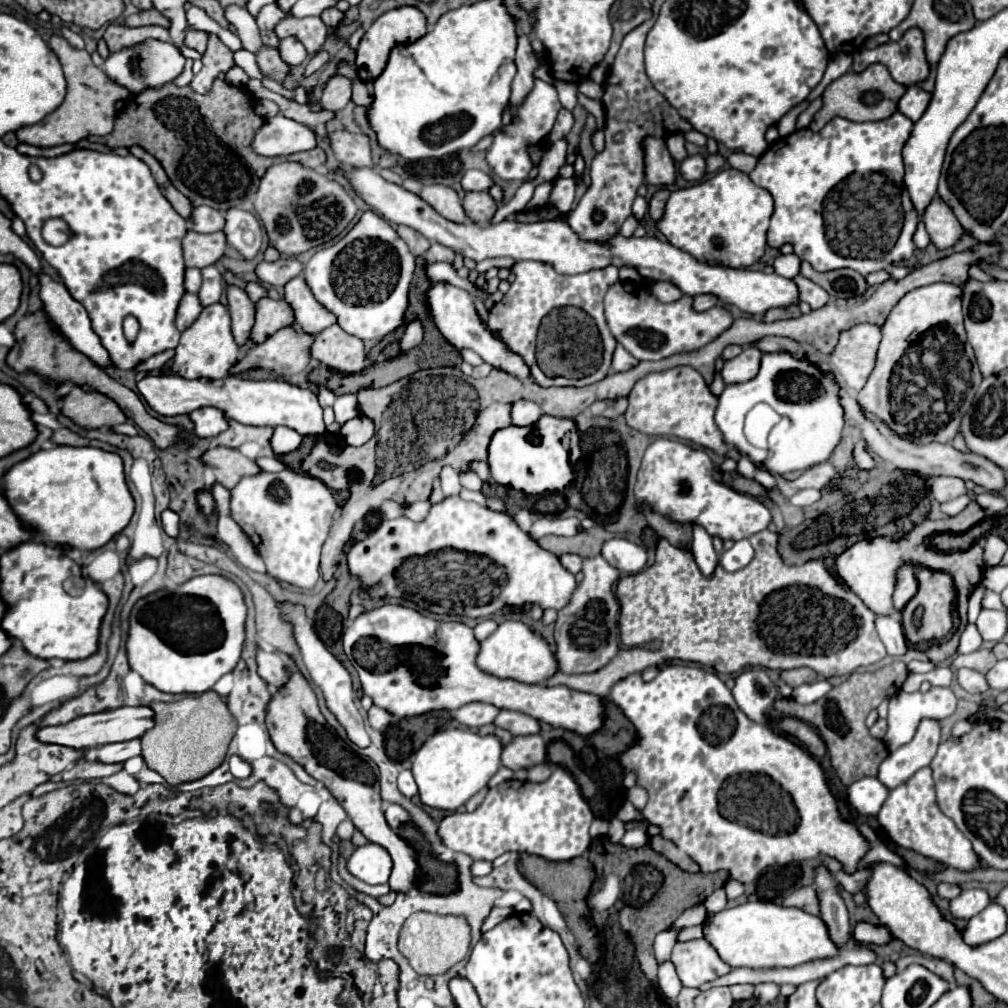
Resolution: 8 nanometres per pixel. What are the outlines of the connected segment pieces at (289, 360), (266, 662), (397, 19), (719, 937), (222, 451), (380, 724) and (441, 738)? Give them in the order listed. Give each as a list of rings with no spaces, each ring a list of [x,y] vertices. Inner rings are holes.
[[[286,327],[268,337],[264,343],[246,351],[246,355],[230,367],[230,375],[252,369],[274,371],[282,377],[296,375],[304,371],[304,367],[310,361],[312,339],[314,337],[308,333],[296,331],[294,327]]]
[[[256,651],[256,663],[258,663],[258,675],[276,687],[282,687],[286,683],[286,661],[280,651]]]
[[[398,7],[392,11],[386,11],[384,15],[380,15],[370,29],[364,33],[358,51],[356,51],[356,65],[364,65],[366,71],[370,73],[372,79],[376,79],[382,69],[386,67],[386,59],[390,55],[390,49],[398,43],[412,43],[416,39],[420,39],[426,33],[426,17],[418,7]]]
[[[766,901],[736,905],[720,913],[706,913],[702,927],[704,939],[730,967],[794,967],[810,959],[826,959],[838,953],[838,947],[826,939],[822,919],[806,915],[796,907],[782,907]]]
[[[228,447],[208,449],[202,455],[202,461],[208,467],[212,467],[216,481],[222,483],[226,489],[236,487],[236,483],[246,475],[260,473],[260,467],[254,461],[246,459],[242,453],[238,453],[236,449],[228,449]]]
[[[376,705],[370,707],[370,711],[368,711],[368,723],[370,723],[370,727],[382,731],[382,729],[386,729],[390,725],[390,721],[392,721],[392,715],[388,711],[384,711],[384,709],[376,707]]]
[[[446,729],[434,733],[426,743],[416,751],[412,763],[412,775],[418,785],[418,795],[422,805],[440,809],[446,813],[458,811],[466,801],[484,789],[490,777],[500,767],[502,743],[496,735],[478,735],[468,729]]]

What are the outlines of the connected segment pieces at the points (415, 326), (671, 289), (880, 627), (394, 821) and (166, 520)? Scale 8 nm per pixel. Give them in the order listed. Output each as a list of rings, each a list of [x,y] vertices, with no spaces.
[[[420,321],[408,323],[406,331],[404,331],[404,337],[400,340],[400,351],[408,351],[408,349],[420,345],[422,343],[422,335],[424,335],[424,331],[422,331]]]
[[[654,283],[650,287],[650,293],[662,301],[662,303],[672,303],[672,301],[678,301],[682,297],[682,291],[678,291],[678,287],[674,287],[672,283]]]
[[[900,613],[876,615],[876,631],[888,653],[892,653],[892,655],[906,653],[908,645],[906,645],[906,637],[902,631],[902,615]]]
[[[386,805],[384,807],[384,817],[386,817],[386,823],[396,831],[404,821],[410,821],[410,815],[400,807],[400,805]]]
[[[166,509],[166,511],[160,515],[160,519],[162,519],[162,527],[164,527],[166,535],[176,537],[176,535],[178,535],[178,527],[180,527],[180,519],[178,519],[178,515],[176,515],[174,511]]]

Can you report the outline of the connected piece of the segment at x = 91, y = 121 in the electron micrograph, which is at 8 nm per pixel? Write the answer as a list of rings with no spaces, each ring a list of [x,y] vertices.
[[[54,35],[50,39],[50,49],[56,53],[56,57],[62,65],[66,83],[68,83],[66,99],[56,111],[52,111],[40,123],[18,129],[16,131],[18,141],[36,145],[36,147],[54,147],[54,145],[62,145],[62,143],[78,143],[80,139],[90,137],[90,135],[108,135],[112,131],[114,119],[116,119],[114,103],[130,97],[130,93],[124,87],[110,83],[110,79],[106,79],[106,75],[102,75],[102,69],[98,69],[92,63],[88,51],[78,51],[78,49],[70,47],[64,37]]]

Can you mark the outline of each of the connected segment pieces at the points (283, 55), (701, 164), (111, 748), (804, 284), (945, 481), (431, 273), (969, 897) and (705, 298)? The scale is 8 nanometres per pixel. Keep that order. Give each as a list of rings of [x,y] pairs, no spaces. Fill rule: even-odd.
[[[284,39],[280,45],[278,45],[278,53],[280,53],[280,59],[284,63],[288,63],[290,67],[296,67],[300,65],[304,59],[306,59],[306,49],[302,47],[302,43],[298,43],[296,39]]]
[[[692,155],[692,157],[686,157],[678,171],[680,175],[686,179],[686,181],[700,181],[704,177],[704,167],[706,167],[706,161],[702,155]]]
[[[130,739],[130,741],[122,741],[122,743],[110,743],[110,745],[96,747],[94,755],[100,763],[124,763],[126,759],[140,755],[140,739]]]
[[[796,275],[794,281],[798,283],[798,287],[802,287],[802,301],[806,301],[812,309],[820,309],[830,301],[830,295],[816,283],[812,283],[810,279]]]
[[[938,477],[938,479],[930,479],[928,481],[930,493],[938,503],[956,499],[960,495],[966,493],[966,487],[962,483],[962,479],[954,479],[954,477]]]
[[[426,263],[426,275],[428,275],[430,281],[446,281],[446,283],[452,283],[460,289],[466,289],[472,295],[482,295],[484,297],[484,293],[480,289],[476,289],[474,283],[458,277],[458,273],[452,269],[450,263]]]
[[[964,889],[958,897],[950,901],[948,909],[954,919],[970,919],[978,915],[988,903],[990,903],[990,897],[984,889]]]
[[[696,295],[696,297],[692,299],[692,307],[694,307],[696,311],[706,311],[706,309],[714,307],[716,303],[718,303],[718,299],[714,299],[714,295]]]

